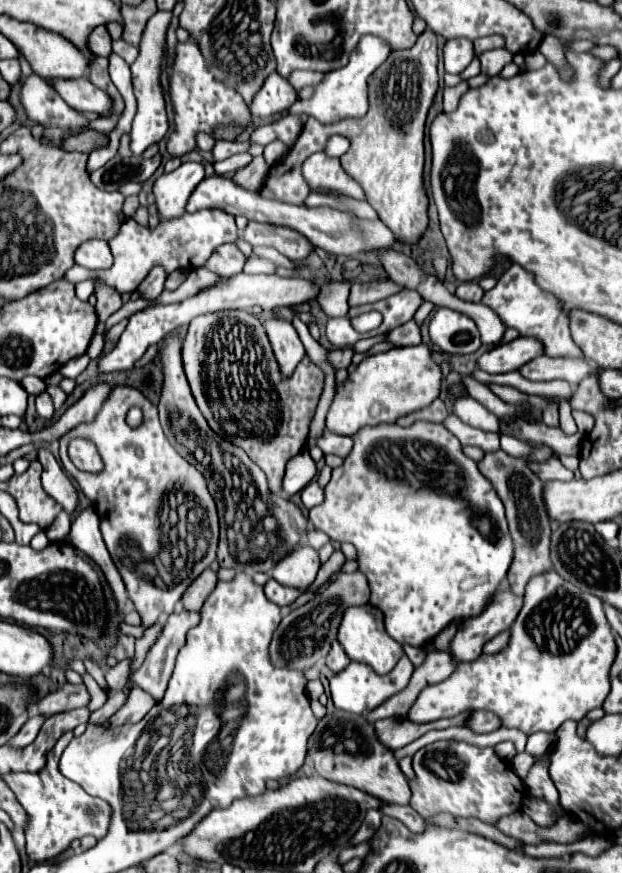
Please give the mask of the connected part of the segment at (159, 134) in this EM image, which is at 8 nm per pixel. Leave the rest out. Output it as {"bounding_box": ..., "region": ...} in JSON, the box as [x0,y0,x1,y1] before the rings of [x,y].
{"bounding_box":[129,12,171,156],"region":[[[157,12],[149,18],[141,46],[139,46],[139,58],[131,64],[133,76],[133,90],[137,98],[137,114],[133,118],[133,128],[129,132],[131,138],[131,152],[135,156],[141,156],[151,144],[157,144],[165,138],[169,130],[169,120],[165,112],[165,98],[163,90],[159,86],[159,72],[161,72],[161,54],[163,54],[163,42],[165,42],[165,32],[171,22],[171,12]]]}

